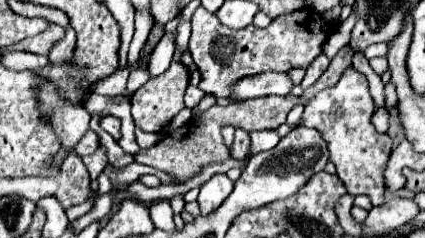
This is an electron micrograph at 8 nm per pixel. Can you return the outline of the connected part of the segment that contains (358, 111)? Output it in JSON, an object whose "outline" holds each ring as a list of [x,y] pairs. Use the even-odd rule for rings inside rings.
{"outline":[[[347,69],[335,87],[319,91],[311,103],[307,103],[301,125],[315,128],[323,135],[329,145],[329,160],[335,163],[337,175],[347,187],[349,195],[369,195],[373,205],[381,205],[385,201],[385,183],[383,171],[391,153],[391,137],[389,133],[377,133],[371,123],[371,115],[375,113],[375,101],[369,93],[369,83],[365,75],[355,69]]]}

